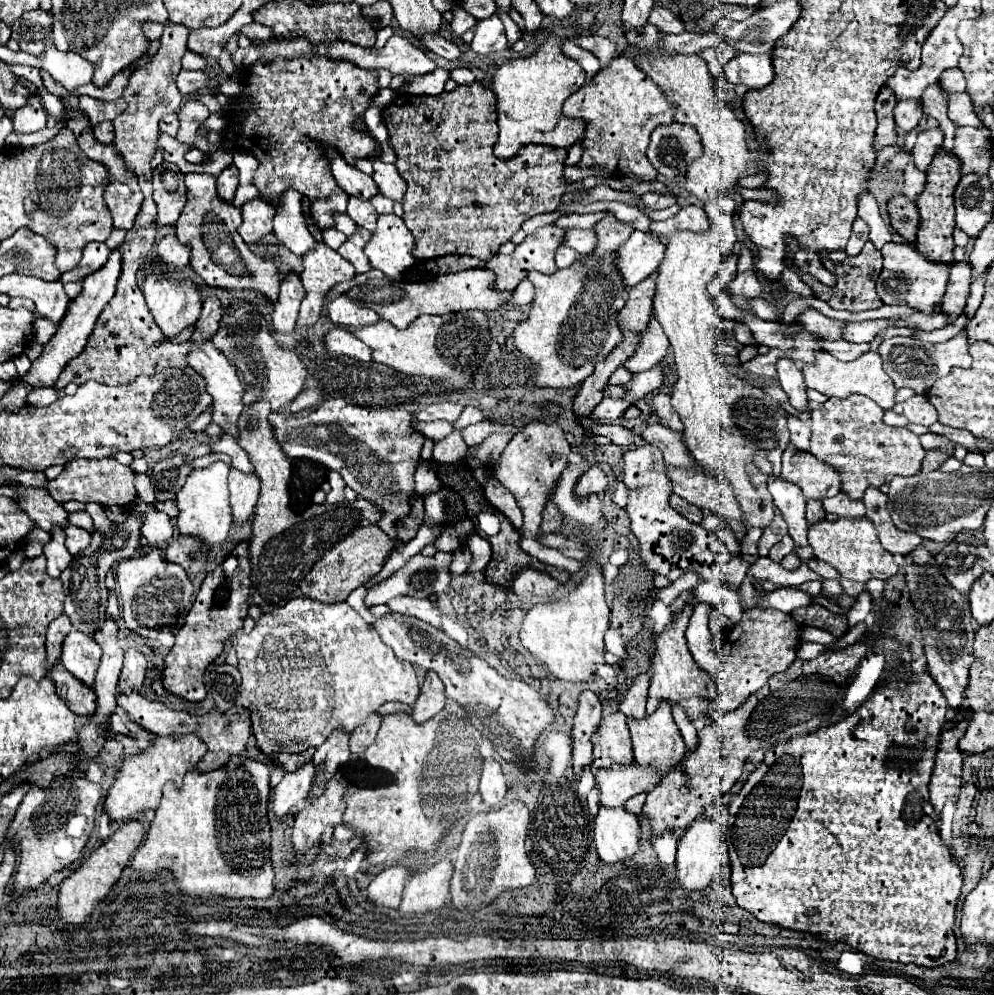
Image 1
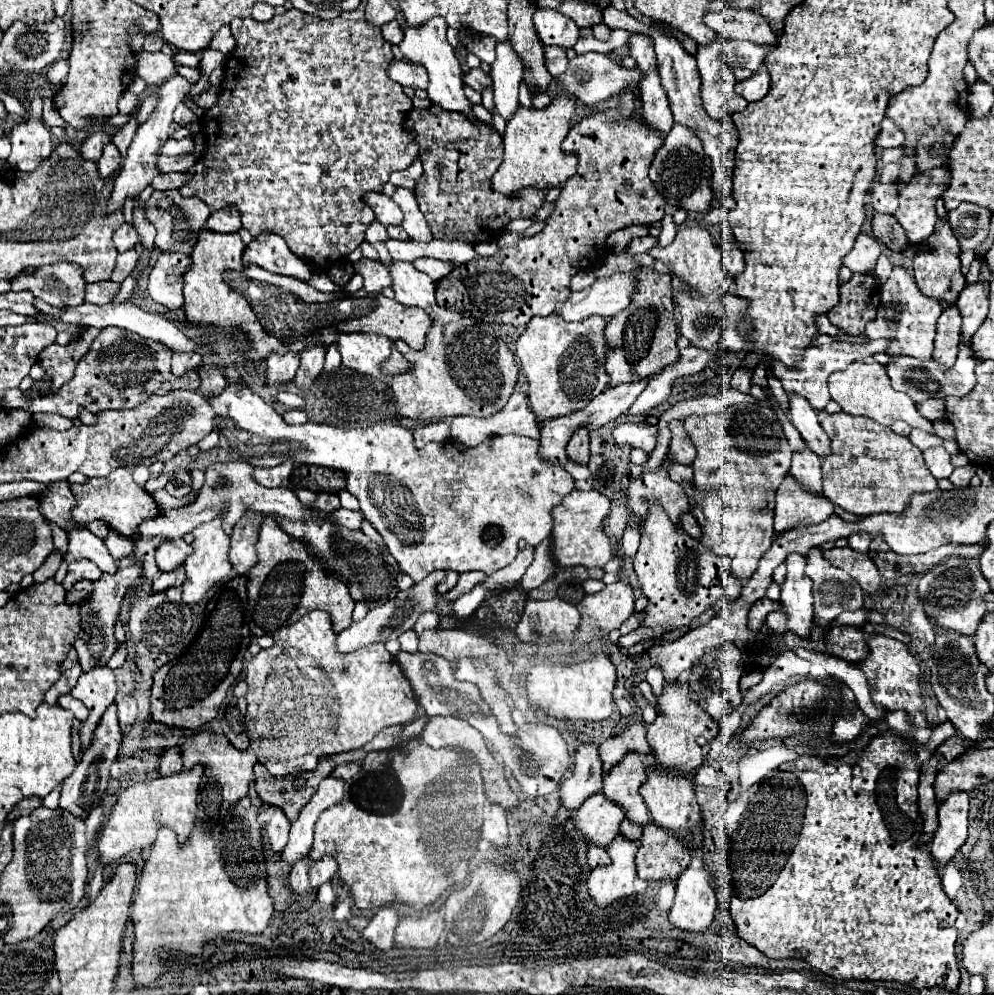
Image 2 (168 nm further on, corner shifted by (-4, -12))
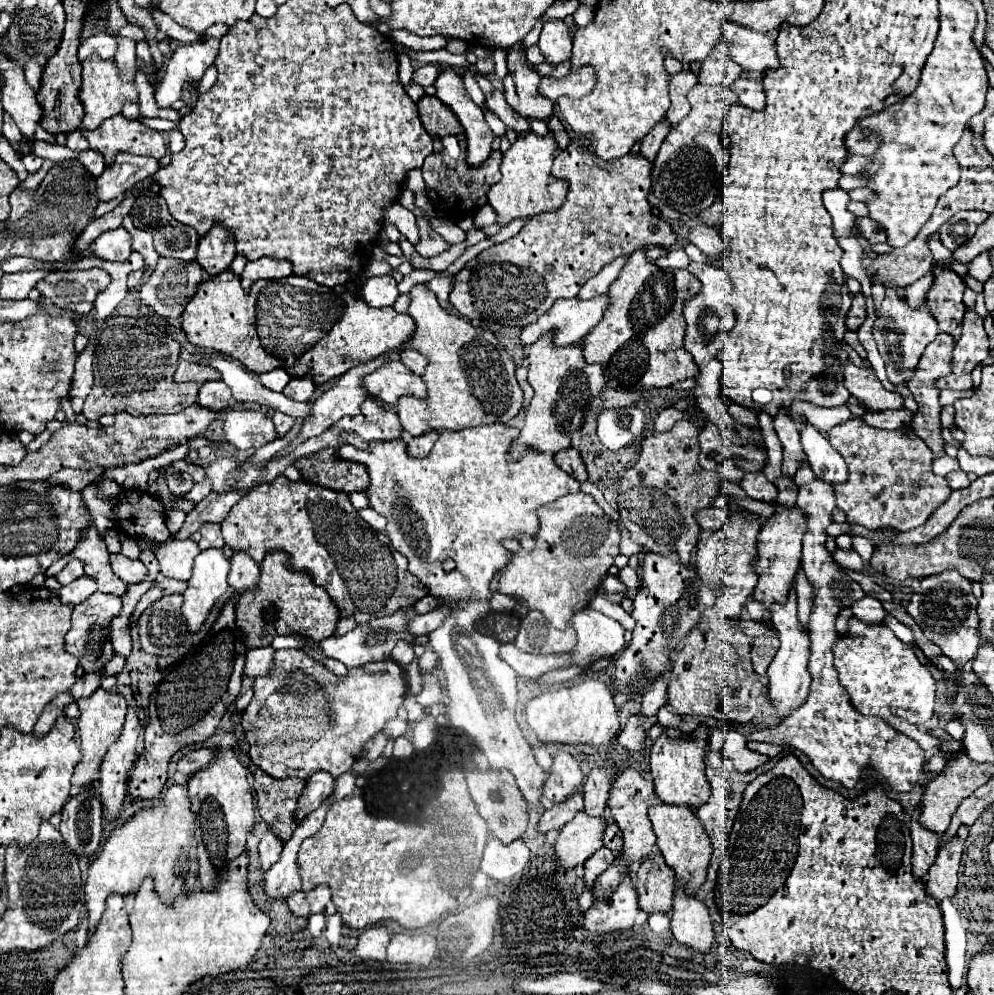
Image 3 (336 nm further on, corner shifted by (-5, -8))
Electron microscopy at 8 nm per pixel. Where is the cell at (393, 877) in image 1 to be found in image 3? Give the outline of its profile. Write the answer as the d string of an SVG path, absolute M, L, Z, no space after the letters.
M383 925L365 929L359 937L357 947L355 947L355 957L363 963L367 963L367 961L385 961L385 949L389 945L389 939L391 939L391 933Z

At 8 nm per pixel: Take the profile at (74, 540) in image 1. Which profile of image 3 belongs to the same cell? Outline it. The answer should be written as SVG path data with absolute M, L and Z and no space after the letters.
M83 575L81 579L73 581L71 585L61 587L59 599L61 599L65 605L79 605L79 603L83 603L89 595L93 595L95 591L97 591L95 581L91 581L91 577L87 577L87 575Z

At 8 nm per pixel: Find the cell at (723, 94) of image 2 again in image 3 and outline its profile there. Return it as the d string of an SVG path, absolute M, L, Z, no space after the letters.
M697 83L691 89L691 113L669 131L653 163L651 191L659 201L683 215L699 215L717 201L725 177L725 167L729 163L729 157L721 145L723 121L729 105L733 105L735 101L735 93L731 93L723 85L707 87Z

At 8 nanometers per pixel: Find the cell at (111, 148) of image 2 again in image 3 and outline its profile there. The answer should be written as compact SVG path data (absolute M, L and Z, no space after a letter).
M119 155L115 157L115 165L107 167L97 181L97 197L99 201L115 199L127 189L135 187L139 181L151 177L159 169L159 161L153 157L135 157L135 155Z

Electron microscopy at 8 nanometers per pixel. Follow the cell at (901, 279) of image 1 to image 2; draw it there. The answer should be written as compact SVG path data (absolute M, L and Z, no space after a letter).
M900 265L894 267L890 279L882 287L882 301L878 307L878 317L874 323L866 325L866 337L868 339L896 339L888 347L888 355L912 355L920 359L932 359L934 351L934 337L936 337L936 321L942 313L940 301L934 301L920 293L916 287L914 277Z

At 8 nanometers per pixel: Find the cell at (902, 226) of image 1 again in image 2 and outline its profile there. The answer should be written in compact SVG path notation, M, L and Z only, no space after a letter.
M876 213L872 219L872 231L874 231L874 237L884 241L886 247L896 253L902 253L910 245L906 231L902 229L902 225L898 225L898 221L894 221L894 215Z

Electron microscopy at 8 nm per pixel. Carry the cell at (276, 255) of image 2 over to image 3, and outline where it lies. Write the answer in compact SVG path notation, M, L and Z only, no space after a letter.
M261 257L259 261L245 265L245 271L241 275L241 285L243 285L245 293L249 293L251 283L255 283L257 279L281 279L287 275L291 275L289 261L271 261L271 259Z

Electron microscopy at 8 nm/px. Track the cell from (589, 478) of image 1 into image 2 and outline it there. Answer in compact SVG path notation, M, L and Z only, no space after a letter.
M574 489L568 493L562 503L552 511L554 529L552 529L552 553L558 567L604 567L612 557L612 543L602 531L602 519L610 513L610 499L594 489Z

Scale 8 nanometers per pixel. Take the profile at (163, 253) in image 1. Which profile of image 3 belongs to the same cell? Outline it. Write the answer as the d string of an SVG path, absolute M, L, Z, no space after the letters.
M159 257L159 265L157 269L149 275L149 279L141 285L139 289L139 299L143 301L143 305L147 305L155 315L159 317L167 317L167 319L177 319L181 317L187 301L191 301L191 297L197 293L197 287L205 281L203 277L203 269L199 269L199 265L195 261L185 263L185 261L175 261L175 259L167 259L167 257Z

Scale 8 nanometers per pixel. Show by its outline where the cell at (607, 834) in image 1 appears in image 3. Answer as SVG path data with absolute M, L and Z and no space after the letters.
M627 877L627 881L623 881L623 885L619 885L619 889L615 889L615 893L609 893L607 897L603 897L603 901L599 901L599 905L593 905L585 917L583 917L583 929L591 931L591 933L613 933L613 931L627 931L635 925L635 919L639 915L639 905L637 905L637 891L633 889L633 879Z

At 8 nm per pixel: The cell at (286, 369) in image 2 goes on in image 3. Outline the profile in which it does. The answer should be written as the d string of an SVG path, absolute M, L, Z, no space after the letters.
M273 369L273 371L269 371L269 373L259 375L259 383L261 383L263 387L271 389L271 391L281 391L281 389L289 383L289 379L291 379L291 377L287 375L285 369Z

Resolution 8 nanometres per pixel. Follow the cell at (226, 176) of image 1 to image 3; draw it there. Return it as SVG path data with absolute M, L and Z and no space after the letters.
M213 229L207 237L199 239L197 247L197 263L209 275L223 273L235 257L235 241L231 241L231 233L227 229Z

